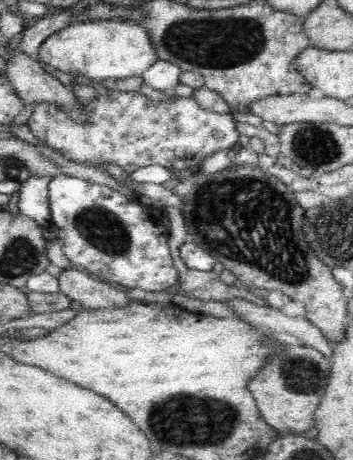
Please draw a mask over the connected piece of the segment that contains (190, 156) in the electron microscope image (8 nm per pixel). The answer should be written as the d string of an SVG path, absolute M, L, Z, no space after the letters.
M112 89L108 95L98 95L94 103L86 103L83 111L87 112L88 123L78 124L78 121L70 120L66 112L54 107L50 103L36 105L31 119L27 122L34 133L34 137L48 142L51 148L62 150L62 155L70 161L94 166L99 162L116 162L120 167L132 173L146 165L192 165L192 171L200 171L194 165L202 165L202 161L208 155L218 150L231 150L238 139L240 131L236 127L237 122L230 113L208 113L202 111L196 101L191 97L175 97L171 102L157 102L150 100L140 92L122 92Z

